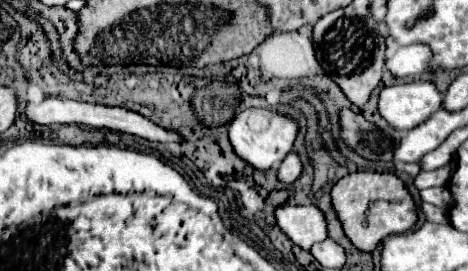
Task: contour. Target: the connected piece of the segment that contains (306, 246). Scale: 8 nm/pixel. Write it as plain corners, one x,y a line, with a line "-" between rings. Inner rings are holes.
278,206
274,210
278,228
302,250
310,250
312,244
328,238
326,222
316,206

